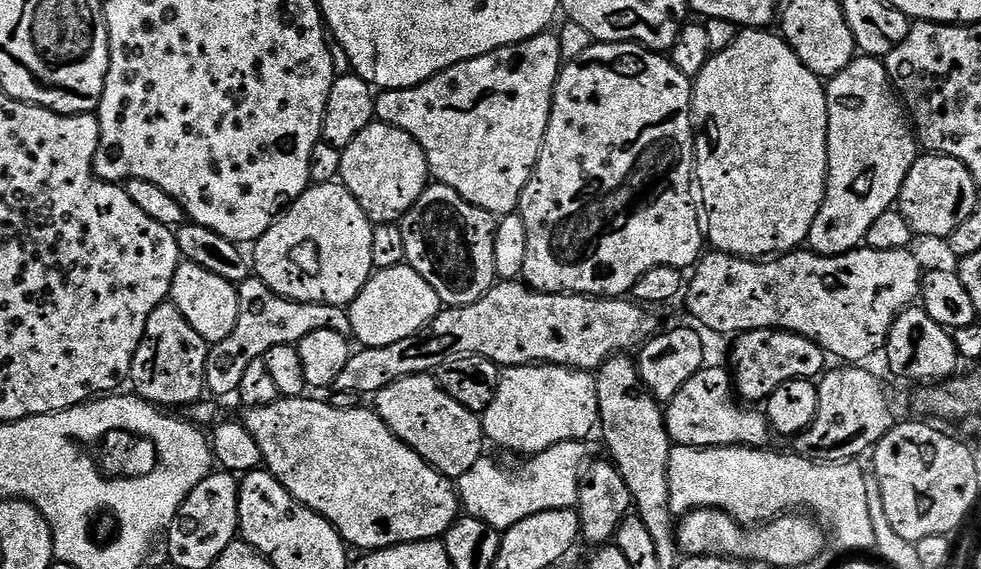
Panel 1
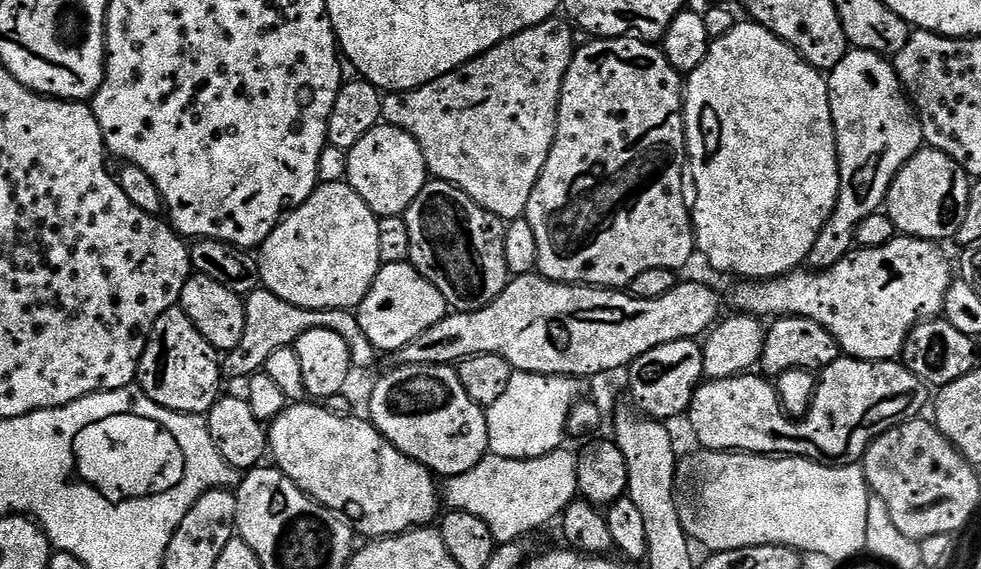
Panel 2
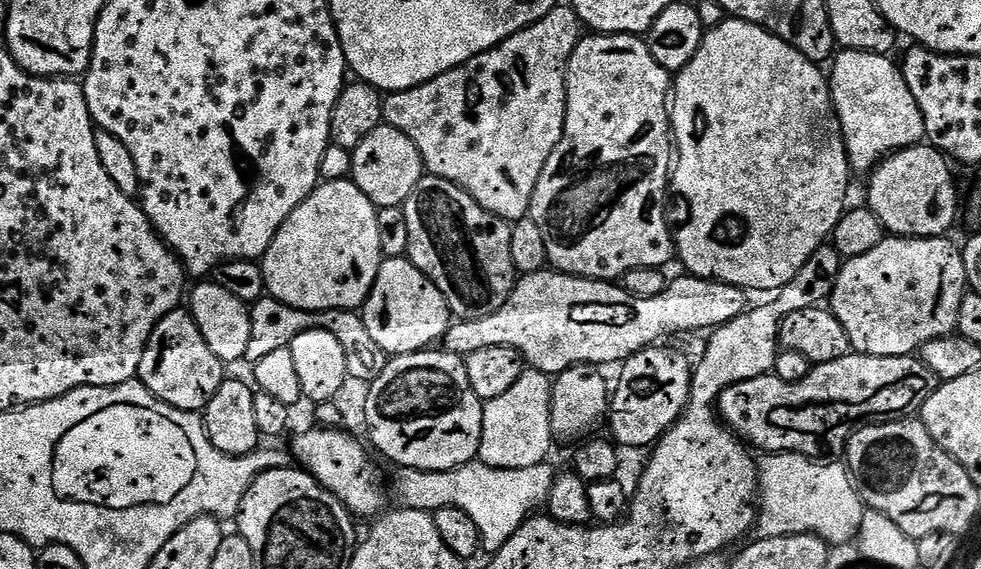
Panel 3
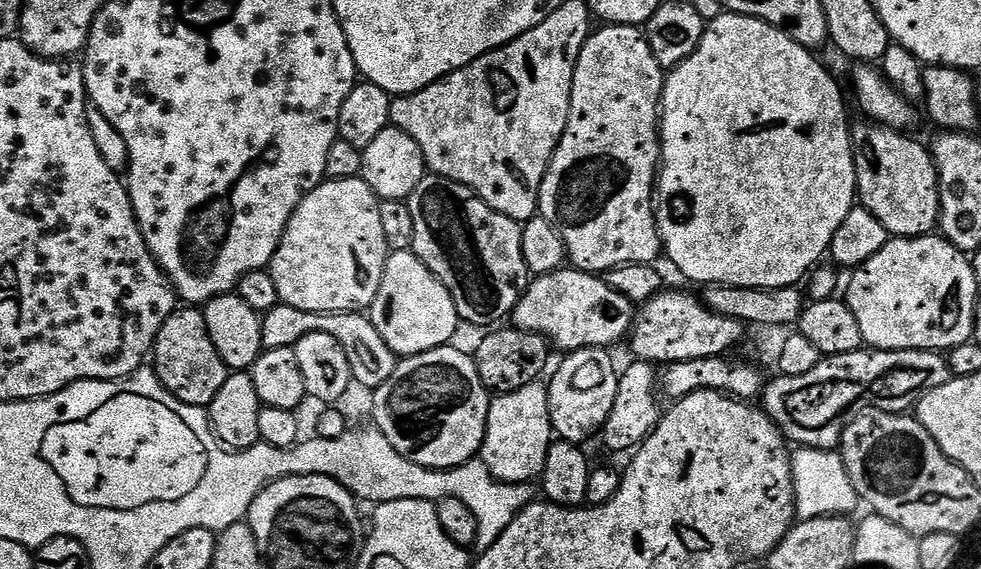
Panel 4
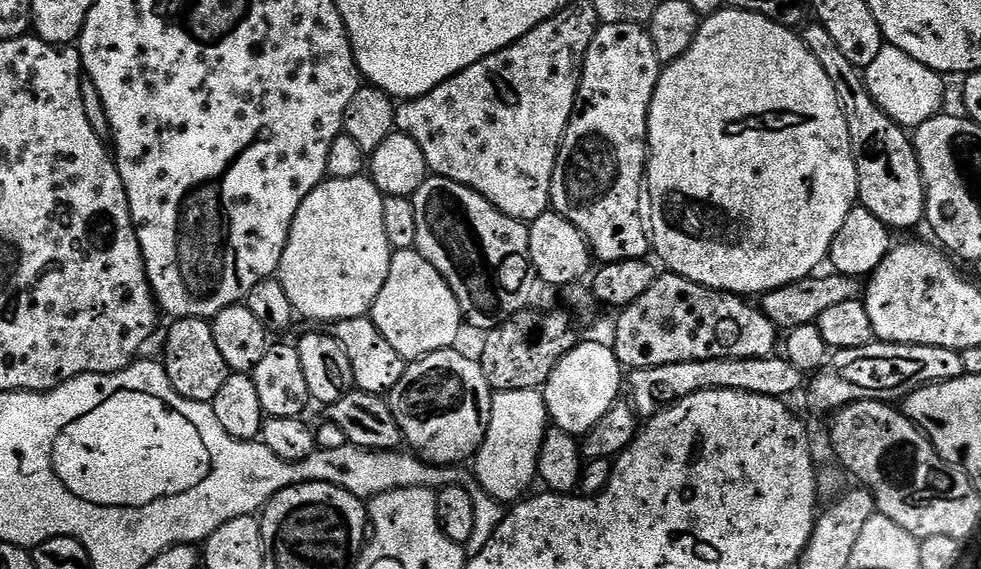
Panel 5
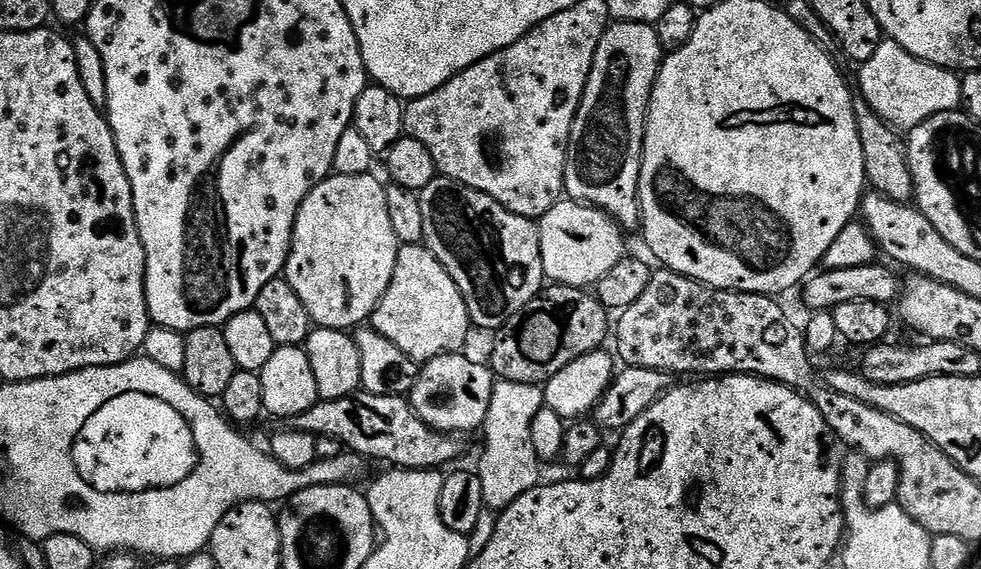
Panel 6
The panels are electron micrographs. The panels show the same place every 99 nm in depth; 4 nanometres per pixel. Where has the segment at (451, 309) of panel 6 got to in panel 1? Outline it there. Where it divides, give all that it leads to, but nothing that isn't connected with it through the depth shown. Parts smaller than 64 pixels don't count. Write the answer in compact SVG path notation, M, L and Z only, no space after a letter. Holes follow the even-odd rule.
M403 263L390 270L373 271L366 286L347 305L346 311L355 343L357 340L357 345L377 348L394 346L394 342L402 342L402 338L421 332L442 311L442 305L434 286L430 286L422 274Z

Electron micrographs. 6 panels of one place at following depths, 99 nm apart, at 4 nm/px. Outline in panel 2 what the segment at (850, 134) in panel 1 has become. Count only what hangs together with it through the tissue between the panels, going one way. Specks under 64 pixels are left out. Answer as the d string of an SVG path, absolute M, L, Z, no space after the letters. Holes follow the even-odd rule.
M850 50L826 76L830 114L836 131L840 193L836 209L818 234L807 263L816 270L833 268L853 251L856 230L867 216L877 215L887 201L892 179L915 152L925 147L924 131L893 61L879 52Z

